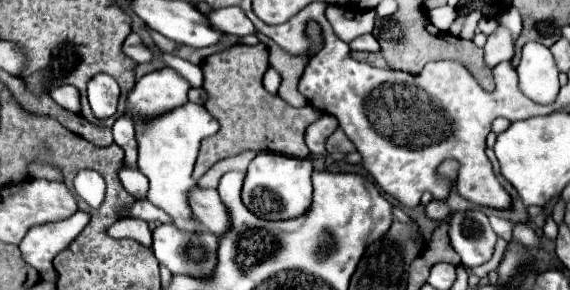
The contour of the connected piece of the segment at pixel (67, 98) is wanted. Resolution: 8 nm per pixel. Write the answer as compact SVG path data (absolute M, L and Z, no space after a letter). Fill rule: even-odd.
M56 86L50 90L50 96L66 110L70 112L80 112L80 94L76 86Z

